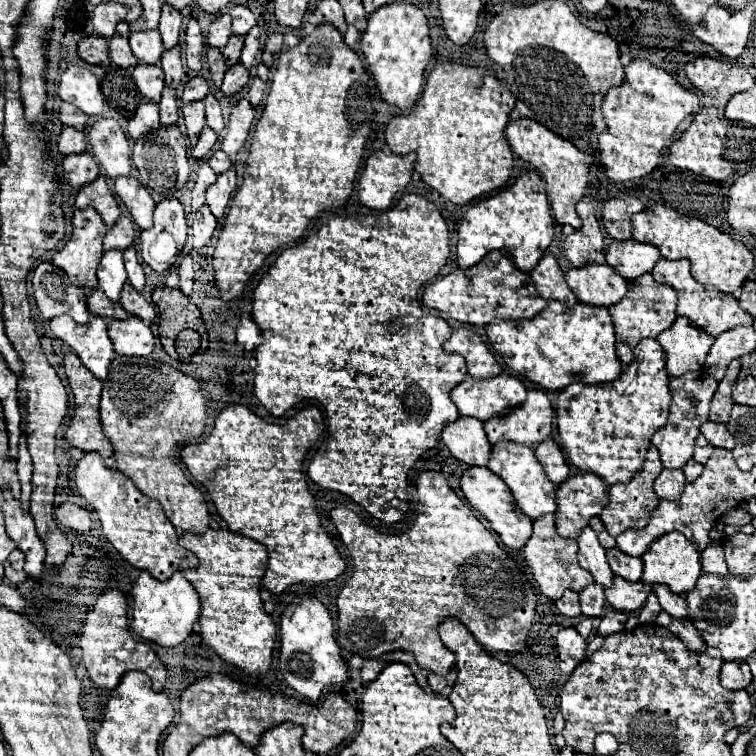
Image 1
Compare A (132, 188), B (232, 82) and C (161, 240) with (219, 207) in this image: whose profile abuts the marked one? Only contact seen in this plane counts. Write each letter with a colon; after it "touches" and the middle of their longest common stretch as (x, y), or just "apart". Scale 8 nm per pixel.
A: apart
B: apart
C: apart

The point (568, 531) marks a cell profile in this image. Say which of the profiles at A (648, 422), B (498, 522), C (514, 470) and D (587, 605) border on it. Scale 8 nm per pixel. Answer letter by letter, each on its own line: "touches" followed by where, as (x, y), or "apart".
A: touches (598, 476)
B: apart
C: touches (555, 500)
D: apart

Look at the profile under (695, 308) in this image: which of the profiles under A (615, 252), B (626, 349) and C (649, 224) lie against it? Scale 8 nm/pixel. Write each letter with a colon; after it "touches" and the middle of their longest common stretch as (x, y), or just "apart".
A: touches (654, 266)
B: touches (672, 288)
C: touches (694, 278)

